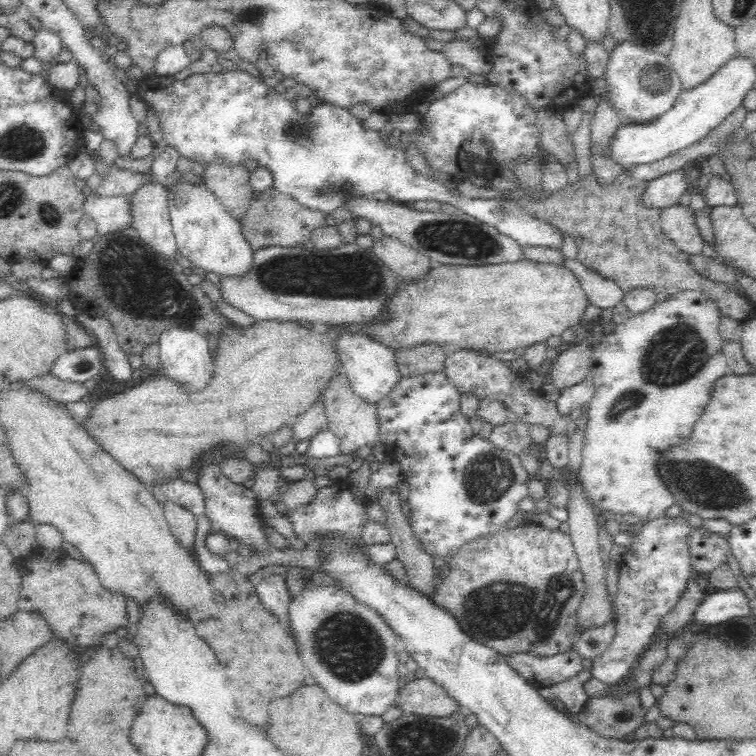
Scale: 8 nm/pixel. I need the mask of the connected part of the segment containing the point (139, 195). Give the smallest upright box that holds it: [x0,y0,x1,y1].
[132,183,176,258]

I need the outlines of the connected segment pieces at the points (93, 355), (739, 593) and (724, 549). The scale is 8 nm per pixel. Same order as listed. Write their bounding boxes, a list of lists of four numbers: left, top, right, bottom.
[[49,344,103,383],[691,587,752,630],[686,526,731,578]]

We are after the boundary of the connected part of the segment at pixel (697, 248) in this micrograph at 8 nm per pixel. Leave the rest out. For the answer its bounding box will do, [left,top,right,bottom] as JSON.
[661,206,704,255]

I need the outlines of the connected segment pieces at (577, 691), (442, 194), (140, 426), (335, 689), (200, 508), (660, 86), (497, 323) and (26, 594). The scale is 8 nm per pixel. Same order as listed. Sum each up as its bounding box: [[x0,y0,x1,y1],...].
[[545,670,591,716],[138,70,565,249],[84,320,341,486],[286,582,403,716],[164,478,205,518],[604,42,684,124],[354,258,590,353],[19,546,128,649]]

